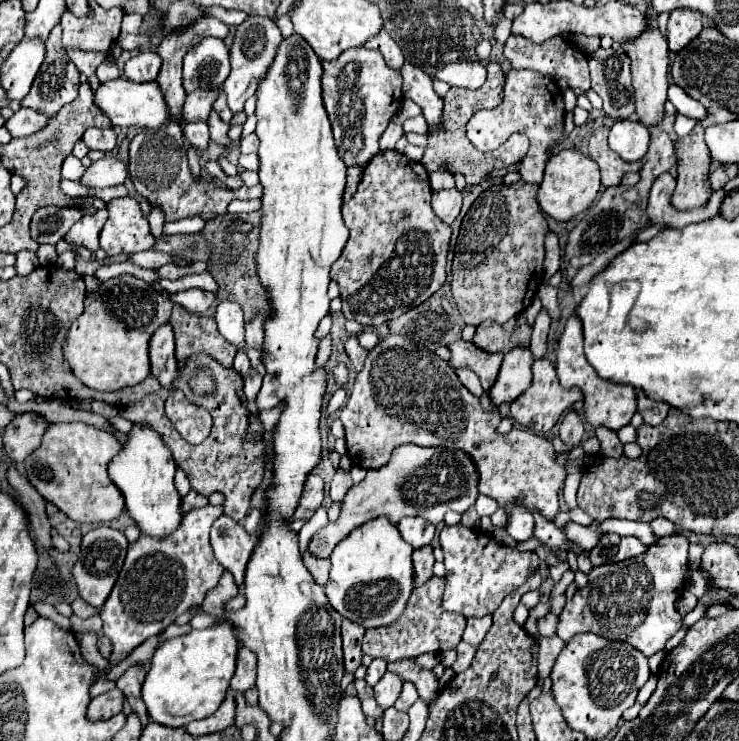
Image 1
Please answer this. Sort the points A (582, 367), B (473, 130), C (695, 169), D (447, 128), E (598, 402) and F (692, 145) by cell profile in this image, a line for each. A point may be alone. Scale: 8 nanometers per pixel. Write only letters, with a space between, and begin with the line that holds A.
A E
B
C F
D

